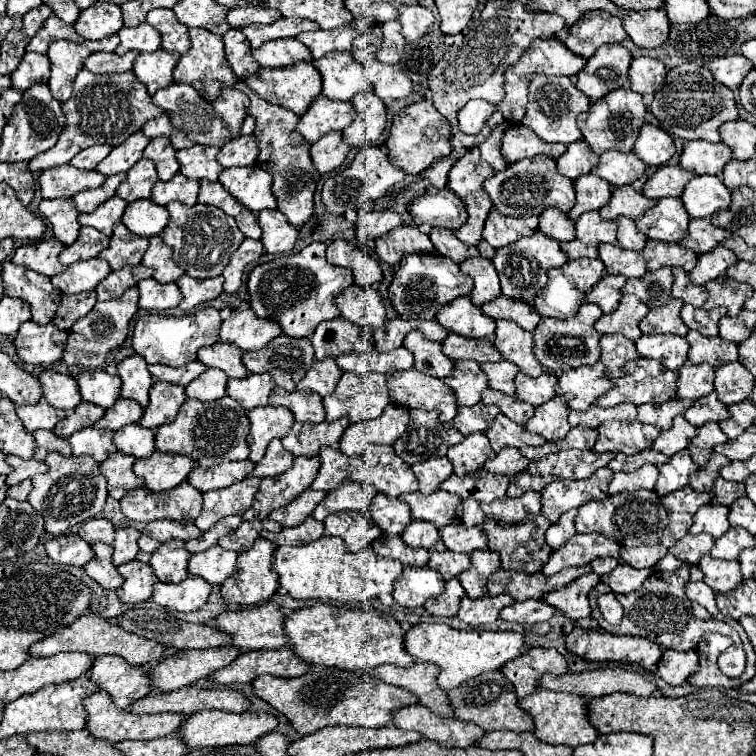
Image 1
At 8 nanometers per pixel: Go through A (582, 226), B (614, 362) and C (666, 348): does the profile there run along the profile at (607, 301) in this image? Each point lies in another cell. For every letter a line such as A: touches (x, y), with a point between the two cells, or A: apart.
A: apart
B: apart
C: apart

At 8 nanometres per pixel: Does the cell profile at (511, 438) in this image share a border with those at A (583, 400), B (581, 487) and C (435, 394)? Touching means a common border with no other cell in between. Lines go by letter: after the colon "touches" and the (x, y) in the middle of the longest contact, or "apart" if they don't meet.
A: apart
B: apart
C: apart

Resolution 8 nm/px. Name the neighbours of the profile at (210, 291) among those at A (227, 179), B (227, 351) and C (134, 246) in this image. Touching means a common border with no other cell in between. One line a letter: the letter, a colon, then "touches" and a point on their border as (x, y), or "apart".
A: apart
B: apart
C: apart

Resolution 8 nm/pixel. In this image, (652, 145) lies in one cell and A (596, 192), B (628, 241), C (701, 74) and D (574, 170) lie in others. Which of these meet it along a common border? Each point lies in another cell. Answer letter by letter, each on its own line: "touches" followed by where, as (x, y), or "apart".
A: apart
B: apart
C: touches (665, 131)
D: apart

